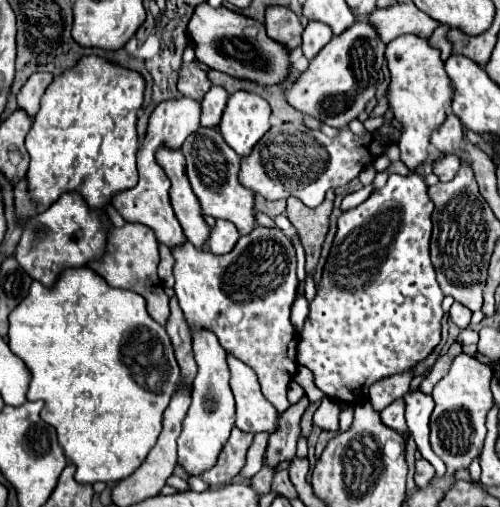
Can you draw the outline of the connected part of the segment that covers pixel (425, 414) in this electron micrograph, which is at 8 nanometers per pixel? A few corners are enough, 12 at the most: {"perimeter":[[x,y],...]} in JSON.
{"perimeter":[[420,389],[406,393],[408,431],[436,475],[446,473],[428,433],[434,399]]}

